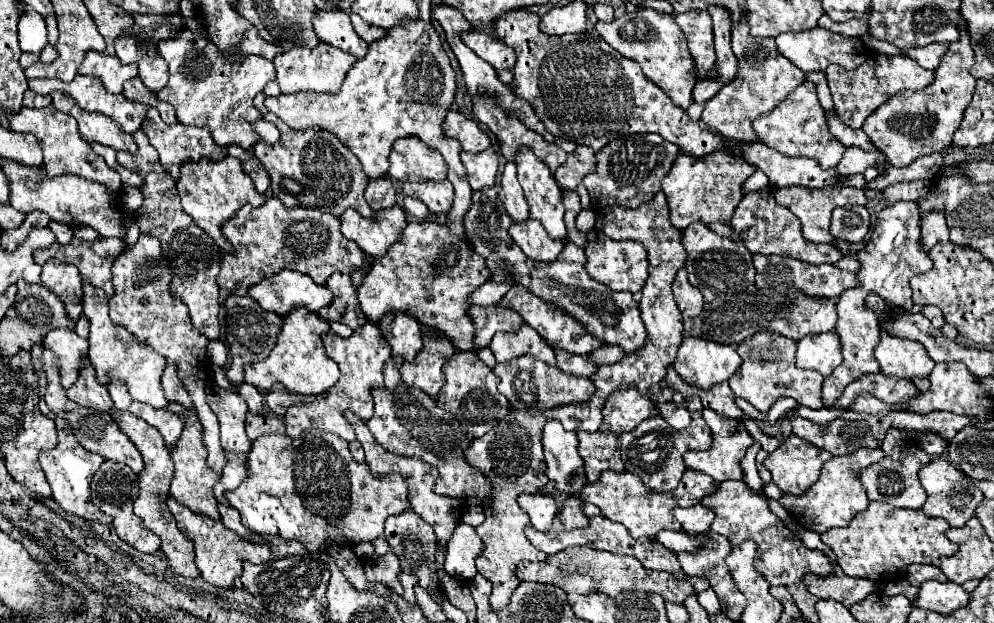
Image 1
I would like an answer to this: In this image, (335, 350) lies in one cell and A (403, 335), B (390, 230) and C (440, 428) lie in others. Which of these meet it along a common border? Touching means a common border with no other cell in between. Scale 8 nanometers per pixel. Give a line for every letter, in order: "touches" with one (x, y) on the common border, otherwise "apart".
A: touches (385, 338)
B: apart
C: touches (372, 401)

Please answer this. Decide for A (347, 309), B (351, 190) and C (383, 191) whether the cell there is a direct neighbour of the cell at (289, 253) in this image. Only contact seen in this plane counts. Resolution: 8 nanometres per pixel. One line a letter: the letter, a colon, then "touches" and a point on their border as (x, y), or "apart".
A: touches (335, 272)
B: touches (302, 206)
C: apart

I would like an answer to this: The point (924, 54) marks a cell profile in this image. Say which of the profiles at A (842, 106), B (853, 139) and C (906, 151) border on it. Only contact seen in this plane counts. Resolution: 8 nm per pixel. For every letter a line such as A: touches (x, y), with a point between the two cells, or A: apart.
A: touches (919, 64)
B: apart
C: touches (942, 57)

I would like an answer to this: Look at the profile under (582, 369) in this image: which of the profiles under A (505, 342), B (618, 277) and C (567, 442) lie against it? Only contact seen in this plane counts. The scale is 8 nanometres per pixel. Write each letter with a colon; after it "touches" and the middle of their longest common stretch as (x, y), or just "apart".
A: touches (555, 356)
B: apart
C: apart

